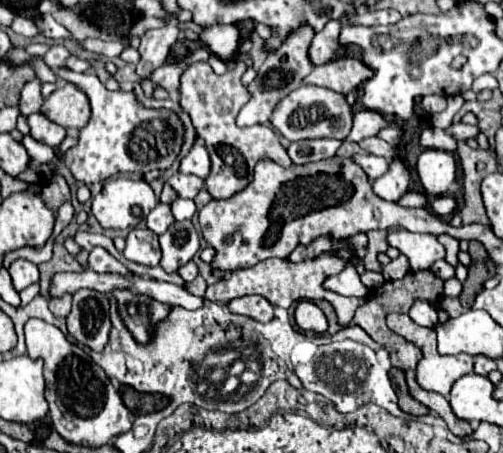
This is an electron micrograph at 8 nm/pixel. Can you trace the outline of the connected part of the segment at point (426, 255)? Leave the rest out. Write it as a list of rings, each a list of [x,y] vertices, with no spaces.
[[[393,230],[387,234],[387,244],[407,256],[411,270],[427,270],[433,266],[433,262],[445,258],[445,248],[433,234]]]

